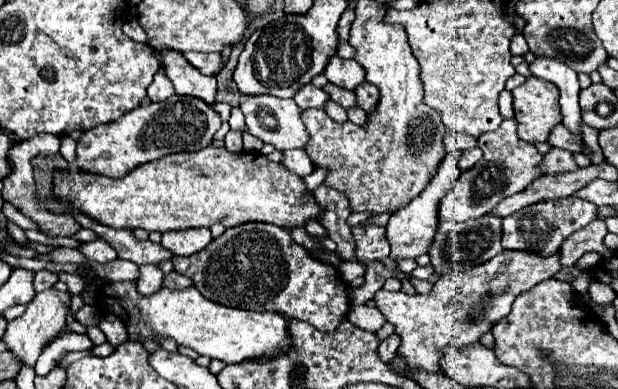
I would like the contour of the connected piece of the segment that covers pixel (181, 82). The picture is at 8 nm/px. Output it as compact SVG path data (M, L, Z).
M163 48L161 54L161 68L167 74L167 78L173 82L175 92L181 96L195 96L205 100L207 104L215 102L217 82L215 76L203 76L197 72L195 66L191 66L179 50Z

